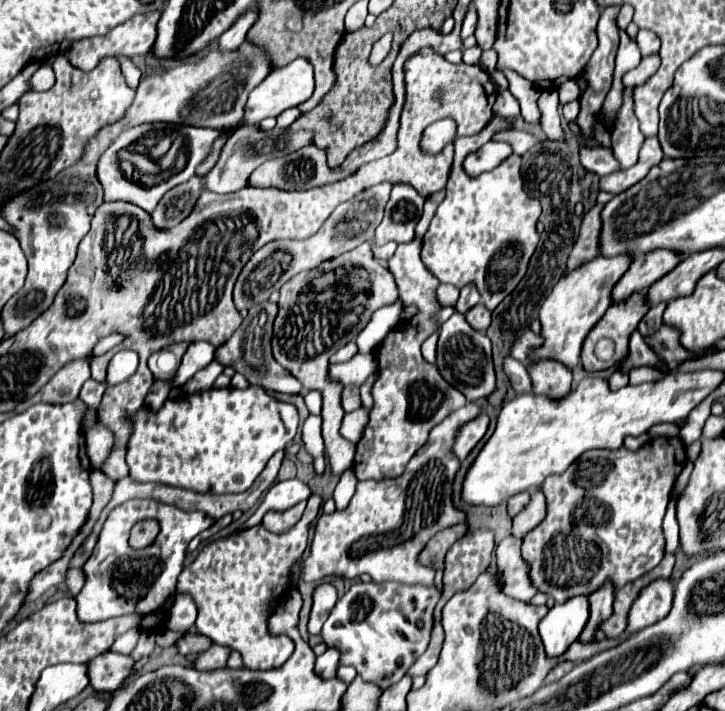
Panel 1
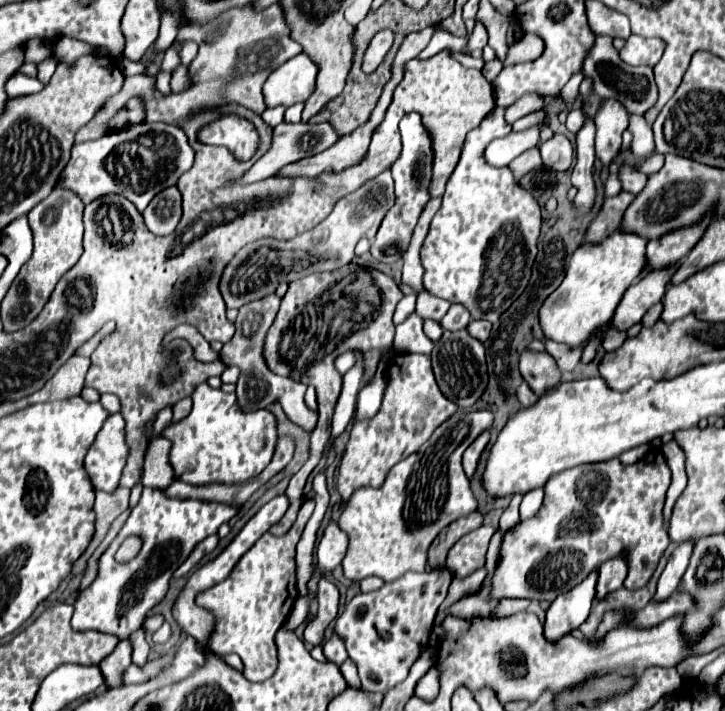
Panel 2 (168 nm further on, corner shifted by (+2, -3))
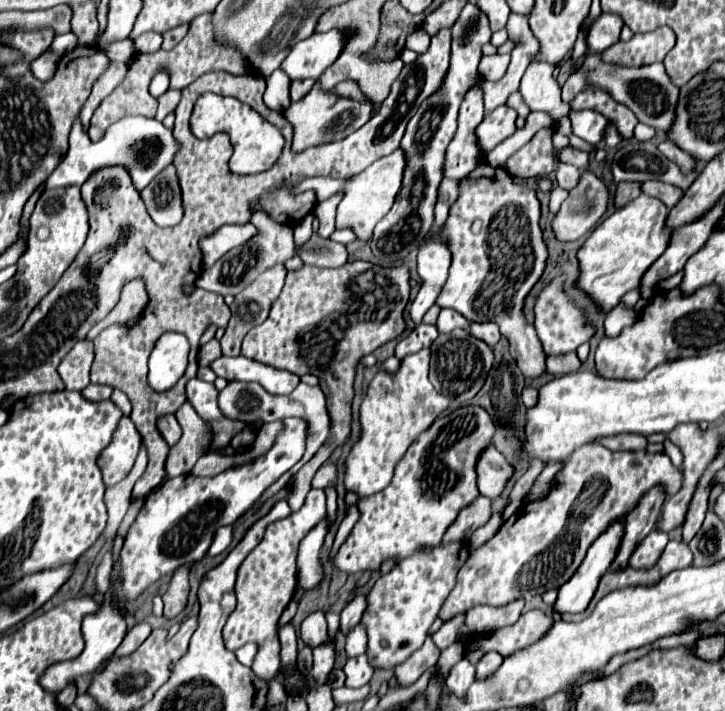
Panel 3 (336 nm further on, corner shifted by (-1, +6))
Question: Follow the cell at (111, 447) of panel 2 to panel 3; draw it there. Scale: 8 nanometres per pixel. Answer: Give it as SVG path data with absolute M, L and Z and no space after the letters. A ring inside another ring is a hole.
M123 416L111 444L99 456L99 466L103 472L105 486L115 486L129 474L137 458L139 444L141 444L141 436L135 424L131 422L129 416Z

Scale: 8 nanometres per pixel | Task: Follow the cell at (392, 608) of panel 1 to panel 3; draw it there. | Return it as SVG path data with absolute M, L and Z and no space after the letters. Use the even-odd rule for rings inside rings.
M467 542L441 544L435 548L435 552L423 550L415 556L403 558L389 574L383 574L373 584L367 594L369 608L365 610L361 622L367 626L369 634L367 656L377 670L395 668L425 642L427 630L435 622L437 612L441 610L449 592L455 588L457 572L467 558Z

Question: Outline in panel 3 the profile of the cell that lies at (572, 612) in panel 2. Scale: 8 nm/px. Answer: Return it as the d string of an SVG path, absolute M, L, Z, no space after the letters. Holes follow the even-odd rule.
M623 518L609 524L609 528L591 544L583 564L575 570L571 580L559 588L555 612L583 612L593 598L601 576L615 560L623 538Z

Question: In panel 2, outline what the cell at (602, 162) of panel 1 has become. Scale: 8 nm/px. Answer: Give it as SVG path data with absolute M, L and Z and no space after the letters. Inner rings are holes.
M622 165L620 167L620 183L622 183L624 191L638 195L646 185L646 177L644 177L644 173L636 173L636 169L632 169L632 165Z

